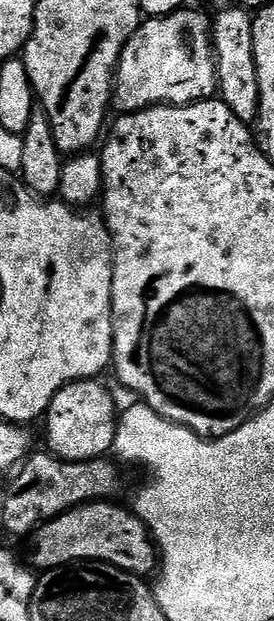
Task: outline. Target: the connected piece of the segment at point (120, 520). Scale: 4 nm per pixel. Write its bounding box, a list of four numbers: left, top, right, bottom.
[27,501,158,577]

